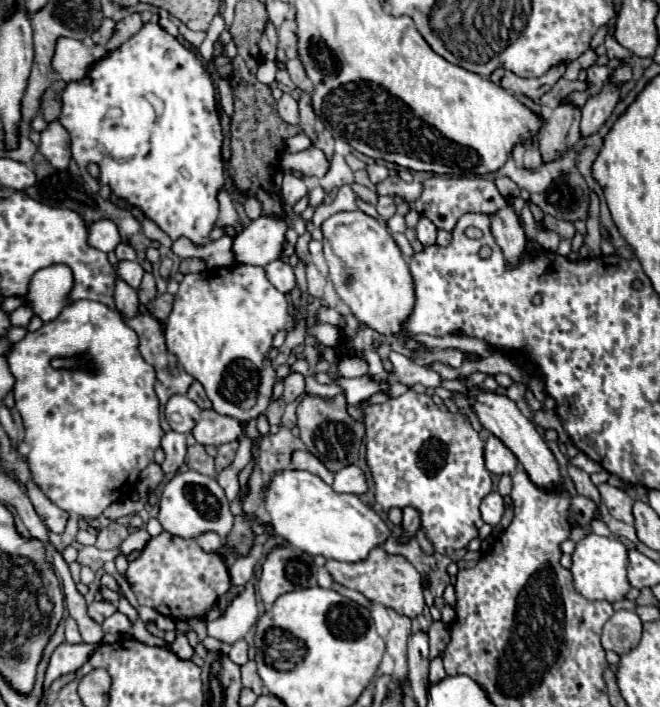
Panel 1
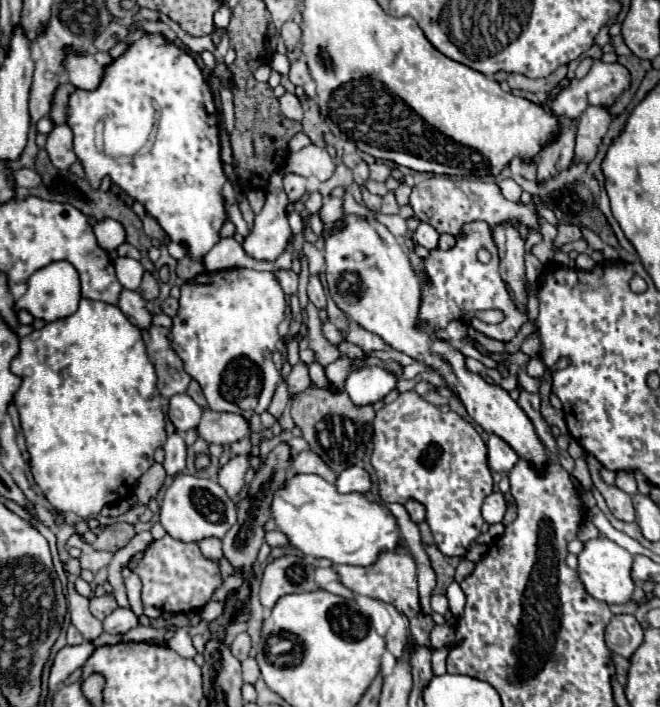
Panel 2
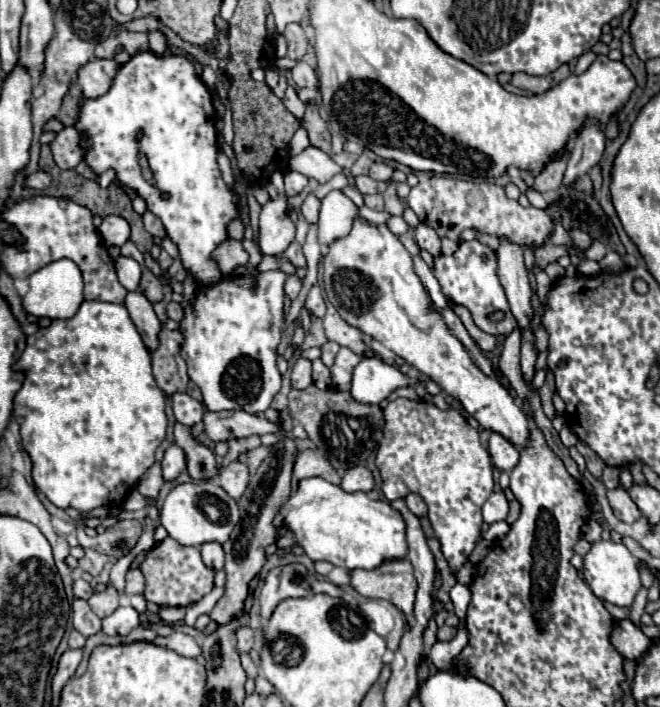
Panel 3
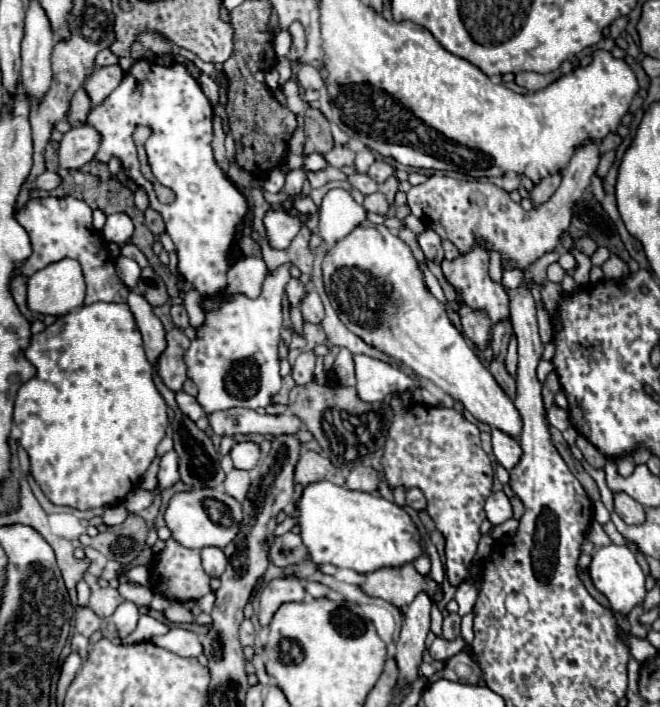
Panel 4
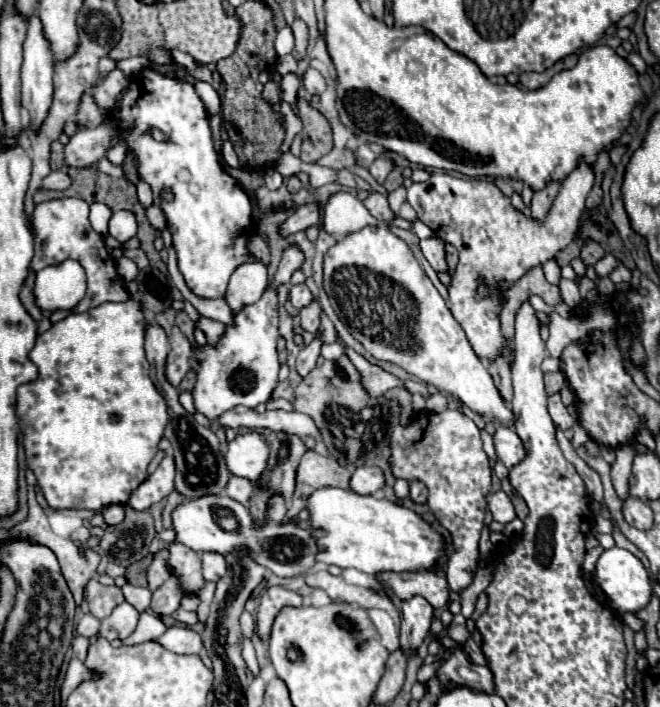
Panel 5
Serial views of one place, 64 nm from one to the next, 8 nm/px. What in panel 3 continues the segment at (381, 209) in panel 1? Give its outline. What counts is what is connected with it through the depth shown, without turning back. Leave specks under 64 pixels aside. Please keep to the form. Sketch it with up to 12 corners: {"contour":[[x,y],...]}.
{"contour":[[394,184],[384,192],[384,212],[402,216],[404,204],[396,196]]}

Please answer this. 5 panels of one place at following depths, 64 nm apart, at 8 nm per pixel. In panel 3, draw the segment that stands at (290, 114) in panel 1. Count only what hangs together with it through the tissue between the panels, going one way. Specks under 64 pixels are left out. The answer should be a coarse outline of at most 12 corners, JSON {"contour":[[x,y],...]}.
{"contour":[[294,88],[286,90],[284,106],[298,120],[304,116],[304,102]]}

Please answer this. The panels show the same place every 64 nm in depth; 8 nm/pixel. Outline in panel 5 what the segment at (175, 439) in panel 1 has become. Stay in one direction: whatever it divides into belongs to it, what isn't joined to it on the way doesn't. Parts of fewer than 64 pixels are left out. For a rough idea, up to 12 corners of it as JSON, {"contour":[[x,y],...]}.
{"contour":[[174,460],[156,472],[132,492],[128,506],[148,510],[174,490]]}

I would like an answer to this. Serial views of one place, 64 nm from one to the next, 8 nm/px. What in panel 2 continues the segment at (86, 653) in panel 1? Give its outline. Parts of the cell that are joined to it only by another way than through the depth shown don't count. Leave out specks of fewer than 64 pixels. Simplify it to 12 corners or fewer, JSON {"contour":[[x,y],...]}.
{"contour":[[90,642],[62,648],[48,684],[64,682],[88,660]]}

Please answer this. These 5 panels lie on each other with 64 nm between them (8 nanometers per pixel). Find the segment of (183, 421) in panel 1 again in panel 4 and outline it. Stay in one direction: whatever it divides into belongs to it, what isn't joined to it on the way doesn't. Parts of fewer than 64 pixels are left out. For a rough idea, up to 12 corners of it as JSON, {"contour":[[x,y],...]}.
{"contour":[[176,392],[178,408],[194,422],[205,415],[196,398]]}

